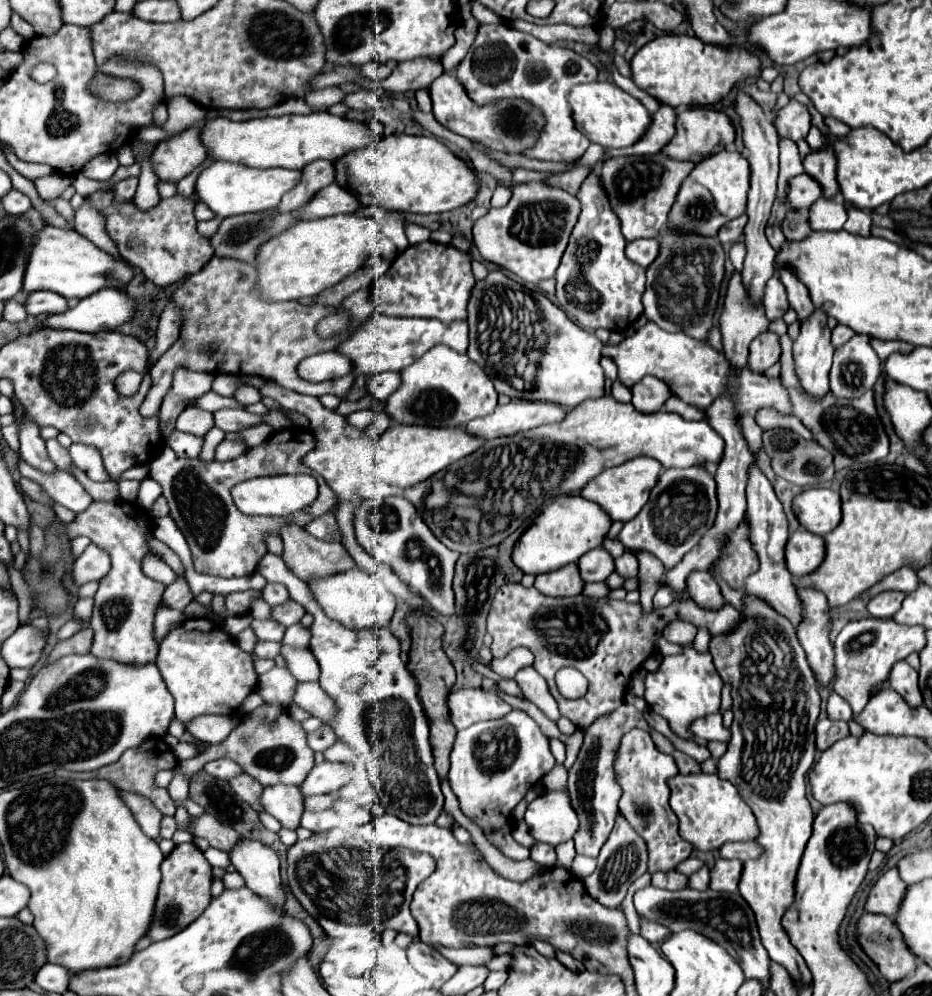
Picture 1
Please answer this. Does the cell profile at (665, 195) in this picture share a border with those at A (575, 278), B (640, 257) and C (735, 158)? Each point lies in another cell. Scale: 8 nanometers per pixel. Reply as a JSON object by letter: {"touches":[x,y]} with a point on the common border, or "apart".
{"A":{"touches":[611,206]},"B":{"touches":[641,238]},"C":{"touches":[678,191]}}

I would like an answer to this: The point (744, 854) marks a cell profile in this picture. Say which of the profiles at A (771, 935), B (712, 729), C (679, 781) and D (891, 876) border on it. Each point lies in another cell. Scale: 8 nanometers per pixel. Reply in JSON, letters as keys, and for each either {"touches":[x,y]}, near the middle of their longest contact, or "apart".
{"A":{"touches":[756,857]},"B":"apart","C":{"touches":[736,841]},"D":"apart"}

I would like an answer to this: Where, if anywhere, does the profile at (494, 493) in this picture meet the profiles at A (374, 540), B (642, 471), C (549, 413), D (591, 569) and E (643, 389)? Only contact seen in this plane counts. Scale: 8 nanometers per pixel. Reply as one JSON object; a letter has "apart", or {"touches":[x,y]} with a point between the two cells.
{"A":{"touches":[425,522]},"B":{"touches":[623,463]},"C":{"touches":[528,429]},"D":"apart","E":{"touches":[642,411]}}

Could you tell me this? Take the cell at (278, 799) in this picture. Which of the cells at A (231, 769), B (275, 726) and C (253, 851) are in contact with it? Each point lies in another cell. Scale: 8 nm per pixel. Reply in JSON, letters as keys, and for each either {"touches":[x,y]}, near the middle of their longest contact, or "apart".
{"A":"apart","B":{"touches":[281,783]},"C":"apart"}

